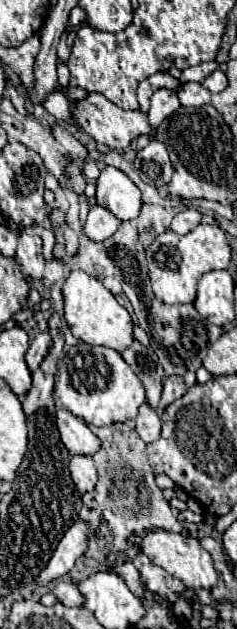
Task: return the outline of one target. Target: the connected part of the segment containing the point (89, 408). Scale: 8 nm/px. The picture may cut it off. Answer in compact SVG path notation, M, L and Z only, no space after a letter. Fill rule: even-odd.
M85 342L73 346L61 358L55 396L59 406L93 426L111 426L117 422L127 422L137 416L139 406L145 402L145 390L141 386L141 380L137 378L137 374L133 374L121 354L103 346L89 346Z

